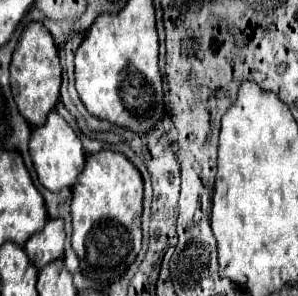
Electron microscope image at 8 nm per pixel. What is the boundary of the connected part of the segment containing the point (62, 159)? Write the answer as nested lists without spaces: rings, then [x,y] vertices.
[[[55,109],[47,115],[45,125],[33,129],[31,143],[29,143],[29,155],[31,155],[33,167],[37,171],[39,183],[49,191],[61,191],[65,187],[73,187],[73,183],[85,163],[85,151],[83,151],[79,137]]]

